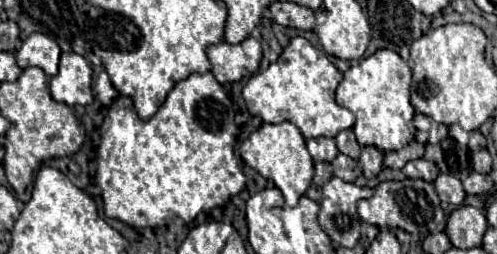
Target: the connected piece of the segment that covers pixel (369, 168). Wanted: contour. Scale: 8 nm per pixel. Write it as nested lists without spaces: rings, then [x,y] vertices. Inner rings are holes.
[[[365,146],[359,156],[359,168],[365,178],[375,178],[383,168],[383,152],[375,146]]]

